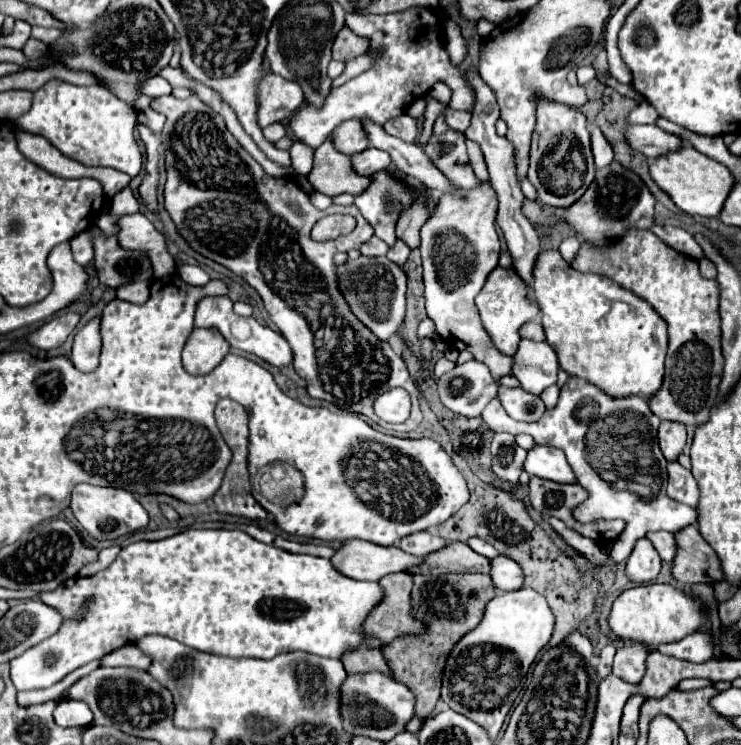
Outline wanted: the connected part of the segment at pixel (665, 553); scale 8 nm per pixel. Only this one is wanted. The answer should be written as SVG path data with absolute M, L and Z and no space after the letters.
M648 532L646 538L652 542L652 546L656 548L656 552L664 562L672 562L676 552L676 542L672 532Z

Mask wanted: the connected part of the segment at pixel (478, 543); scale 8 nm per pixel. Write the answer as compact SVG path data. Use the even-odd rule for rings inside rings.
M470 538L470 540L468 540L468 546L470 546L474 552L478 552L478 554L482 554L482 556L486 556L486 558L498 556L498 552L496 552L488 542L484 542L484 540L480 540L480 538Z

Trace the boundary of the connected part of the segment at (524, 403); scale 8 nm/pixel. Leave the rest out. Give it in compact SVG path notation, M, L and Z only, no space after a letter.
M500 386L498 400L502 402L504 410L520 422L536 422L546 412L540 396L534 396L522 388L506 388Z

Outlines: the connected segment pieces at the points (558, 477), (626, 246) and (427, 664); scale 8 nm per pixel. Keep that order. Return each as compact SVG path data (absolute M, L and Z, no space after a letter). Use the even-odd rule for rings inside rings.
M536 444L532 450L528 450L524 470L528 474L534 474L546 480L554 480L554 482L564 482L564 484L574 482L572 468L568 466L564 454L552 446Z
M626 232L622 240L614 242L606 250L590 248L582 244L580 254L572 262L572 268L578 272L592 272L606 276L620 284L622 288L634 292L638 298L646 300L668 324L668 356L666 356L666 374L662 388L654 400L650 400L652 412L660 420L680 422L684 426L700 426L710 418L712 406L718 402L718 384L722 376L724 358L720 352L720 284L716 280L704 280L698 272L698 260L668 246L652 232Z
M442 574L442 576L414 576L412 588L412 616L424 622L426 632L420 636L400 636L384 644L382 654L392 672L392 678L408 686L416 696L416 718L424 720L434 710L440 698L440 678L444 660L450 648L482 620L486 604L494 598L494 584L488 574Z

